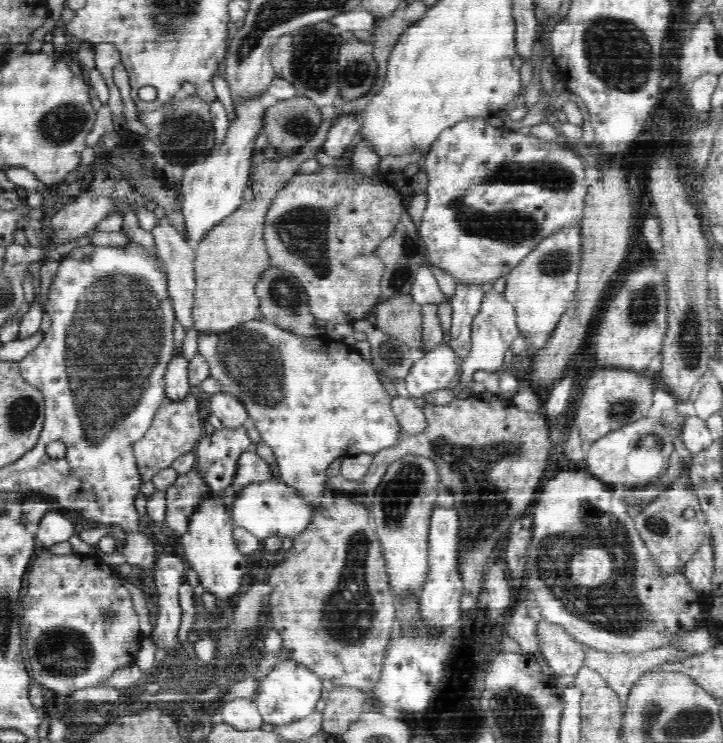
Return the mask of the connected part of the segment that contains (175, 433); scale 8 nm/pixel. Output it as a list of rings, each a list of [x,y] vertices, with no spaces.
[[[189,392],[177,400],[165,396],[152,418],[146,435],[134,446],[141,482],[150,482],[163,468],[170,467],[178,456],[193,450],[203,438],[204,428],[198,411],[198,397]]]

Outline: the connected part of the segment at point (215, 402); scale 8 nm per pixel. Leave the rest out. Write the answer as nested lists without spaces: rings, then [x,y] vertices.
[[[227,390],[211,394],[210,408],[211,414],[217,416],[224,426],[232,428],[244,425],[249,417],[243,401],[234,392]]]

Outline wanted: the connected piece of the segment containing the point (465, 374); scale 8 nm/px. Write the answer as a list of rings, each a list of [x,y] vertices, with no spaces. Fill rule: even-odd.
[[[494,290],[490,291],[483,299],[480,312],[475,316],[471,326],[470,355],[464,359],[464,365],[460,367],[459,383],[451,390],[454,394],[460,395],[467,382],[473,381],[472,374],[476,370],[497,371],[504,362],[504,353],[519,334],[517,316],[514,305],[505,300],[503,294]]]

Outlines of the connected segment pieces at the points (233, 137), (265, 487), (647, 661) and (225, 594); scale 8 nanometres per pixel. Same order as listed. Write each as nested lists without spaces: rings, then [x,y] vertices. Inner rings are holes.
[[[244,92],[233,98],[234,120],[229,120],[228,128],[220,144],[202,161],[190,164],[181,169],[180,182],[181,212],[185,219],[191,245],[214,225],[219,224],[226,216],[235,212],[243,202],[243,192],[250,186],[252,155],[256,149],[256,138],[264,126],[267,114],[266,104],[262,102],[264,92]]]
[[[274,476],[270,480],[252,483],[242,489],[234,501],[231,514],[235,524],[248,529],[260,540],[268,537],[294,538],[310,526],[318,505],[303,498],[303,494],[282,479]]]
[[[662,648],[659,651],[650,651],[636,656],[626,656],[626,654],[610,656],[596,650],[589,650],[585,667],[596,672],[604,686],[614,691],[619,700],[625,704],[632,684],[642,673],[660,668],[668,662],[686,660],[694,655],[677,648]]]
[[[215,495],[195,512],[187,531],[180,536],[185,550],[185,562],[198,574],[199,584],[204,591],[210,593],[218,602],[230,600],[240,590],[246,576],[244,555],[236,548],[232,536],[233,525],[224,505],[220,503],[218,495]]]

